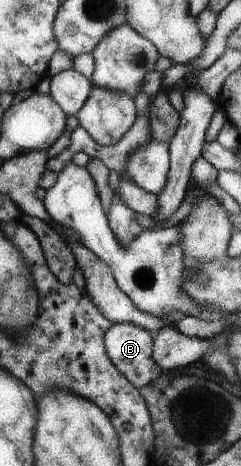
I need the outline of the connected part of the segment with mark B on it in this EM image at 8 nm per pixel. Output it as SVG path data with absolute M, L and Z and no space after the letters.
M113 323L104 334L107 358L136 389L163 372L152 359L152 339L148 330L129 323Z

